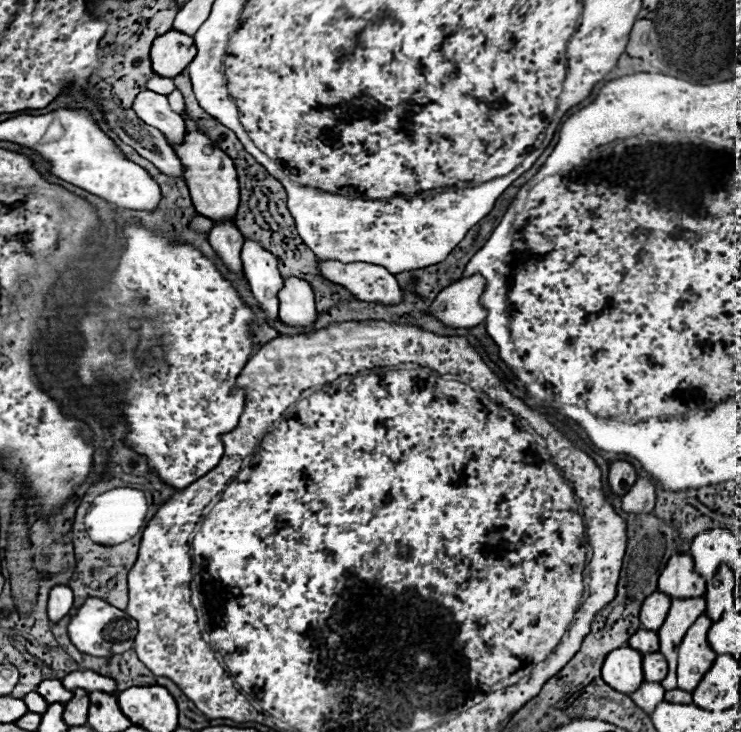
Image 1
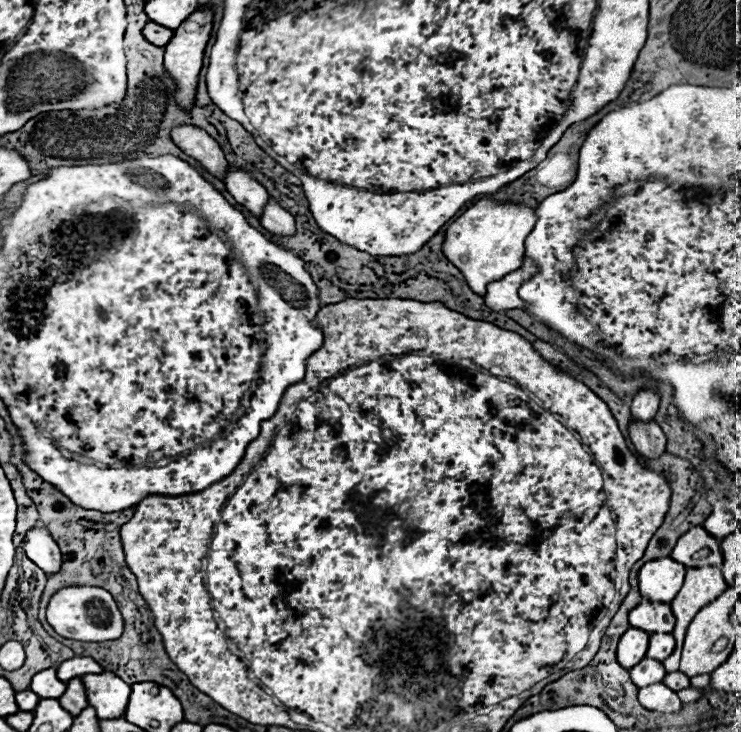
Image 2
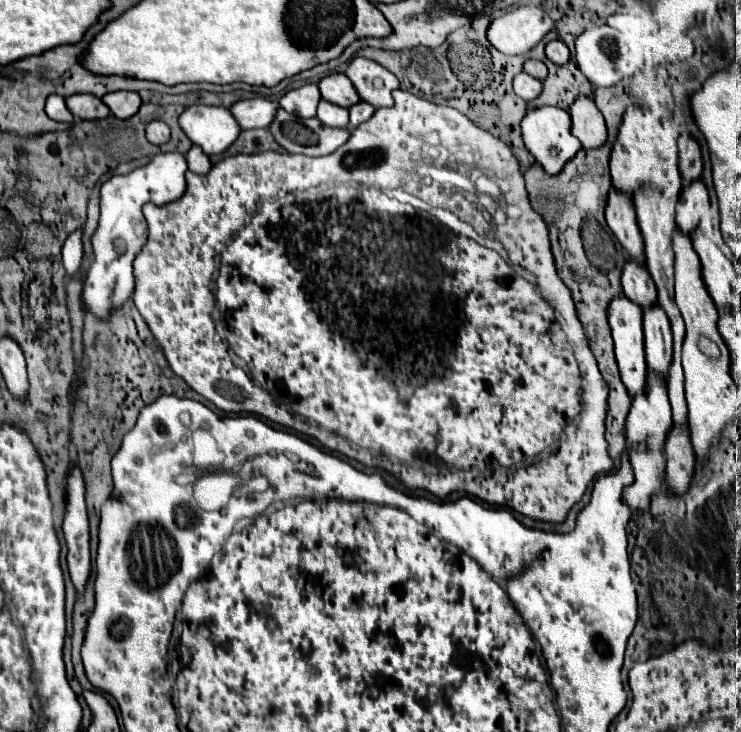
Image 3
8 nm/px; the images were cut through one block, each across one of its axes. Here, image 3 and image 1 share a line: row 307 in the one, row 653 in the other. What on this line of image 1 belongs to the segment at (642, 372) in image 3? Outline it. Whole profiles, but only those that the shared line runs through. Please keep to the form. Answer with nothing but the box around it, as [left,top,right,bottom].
[602,646,644,694]

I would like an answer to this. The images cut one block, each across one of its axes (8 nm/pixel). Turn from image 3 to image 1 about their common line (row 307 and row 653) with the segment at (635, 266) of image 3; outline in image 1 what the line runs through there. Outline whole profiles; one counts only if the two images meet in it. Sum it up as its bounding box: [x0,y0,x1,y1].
[628,628,658,654]

